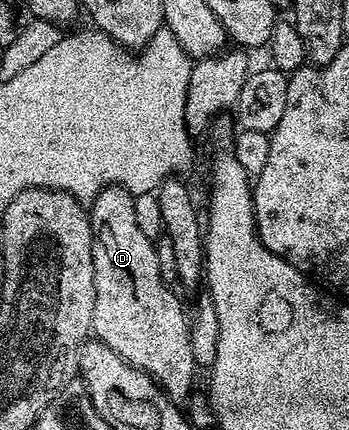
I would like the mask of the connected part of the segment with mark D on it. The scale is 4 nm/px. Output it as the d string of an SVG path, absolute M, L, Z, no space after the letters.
M105 186L90 203L92 219L92 259L94 260L94 320L92 334L126 364L151 376L173 400L181 400L192 390L198 365L191 351L190 318L173 287L163 282L158 270L153 239L142 236L134 217L134 195L121 186Z

